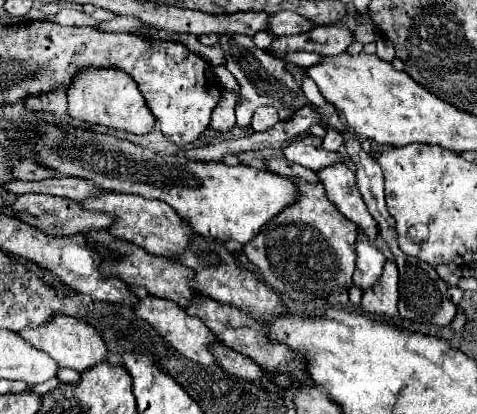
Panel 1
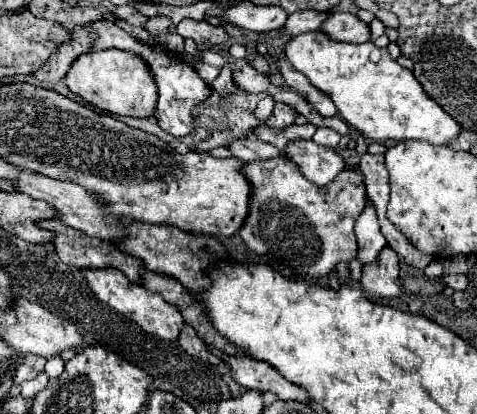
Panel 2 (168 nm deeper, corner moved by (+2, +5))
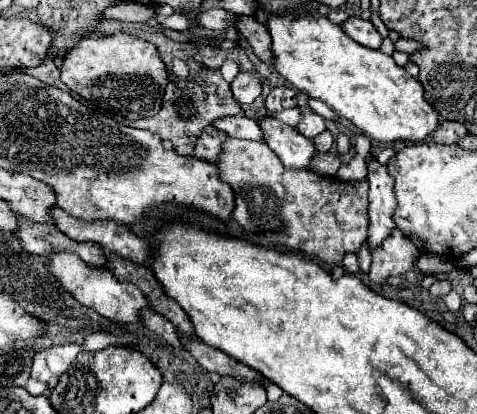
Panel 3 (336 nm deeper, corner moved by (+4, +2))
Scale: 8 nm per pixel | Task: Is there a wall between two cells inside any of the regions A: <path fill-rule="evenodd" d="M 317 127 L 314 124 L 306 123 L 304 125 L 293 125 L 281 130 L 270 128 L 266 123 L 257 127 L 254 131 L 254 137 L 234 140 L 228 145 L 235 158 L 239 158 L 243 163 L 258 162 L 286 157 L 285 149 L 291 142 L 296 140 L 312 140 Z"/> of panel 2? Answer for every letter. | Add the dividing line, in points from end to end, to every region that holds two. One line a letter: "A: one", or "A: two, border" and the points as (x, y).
A: two, border (254, 137), (256, 136), (261, 140), (272, 143), (283, 151)

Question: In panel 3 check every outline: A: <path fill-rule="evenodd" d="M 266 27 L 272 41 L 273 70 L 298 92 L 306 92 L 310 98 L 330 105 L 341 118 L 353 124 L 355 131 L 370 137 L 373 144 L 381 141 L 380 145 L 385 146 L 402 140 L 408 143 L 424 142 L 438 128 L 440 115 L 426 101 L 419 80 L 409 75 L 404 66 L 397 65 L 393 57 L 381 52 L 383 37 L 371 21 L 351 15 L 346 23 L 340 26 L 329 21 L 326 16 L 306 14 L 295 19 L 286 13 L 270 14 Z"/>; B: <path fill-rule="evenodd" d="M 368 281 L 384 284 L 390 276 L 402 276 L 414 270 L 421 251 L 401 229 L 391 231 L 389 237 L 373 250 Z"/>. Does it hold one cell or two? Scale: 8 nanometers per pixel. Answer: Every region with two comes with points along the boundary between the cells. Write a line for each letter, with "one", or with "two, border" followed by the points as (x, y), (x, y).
A: two, border (342, 26), (353, 39), (361, 44), (379, 49)
B: one

